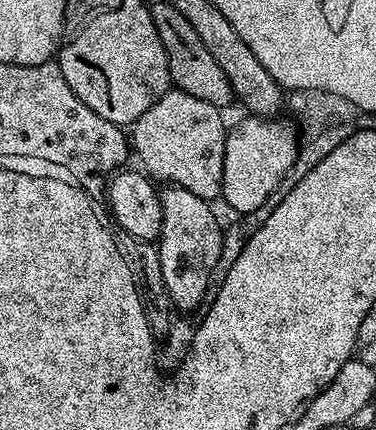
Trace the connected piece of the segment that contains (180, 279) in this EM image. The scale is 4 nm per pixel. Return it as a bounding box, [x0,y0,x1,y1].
[155,186,223,309]

